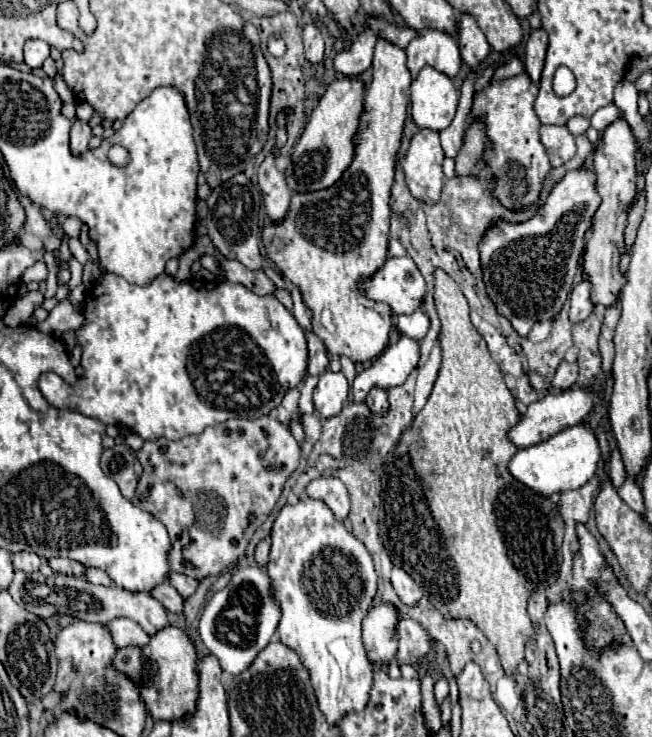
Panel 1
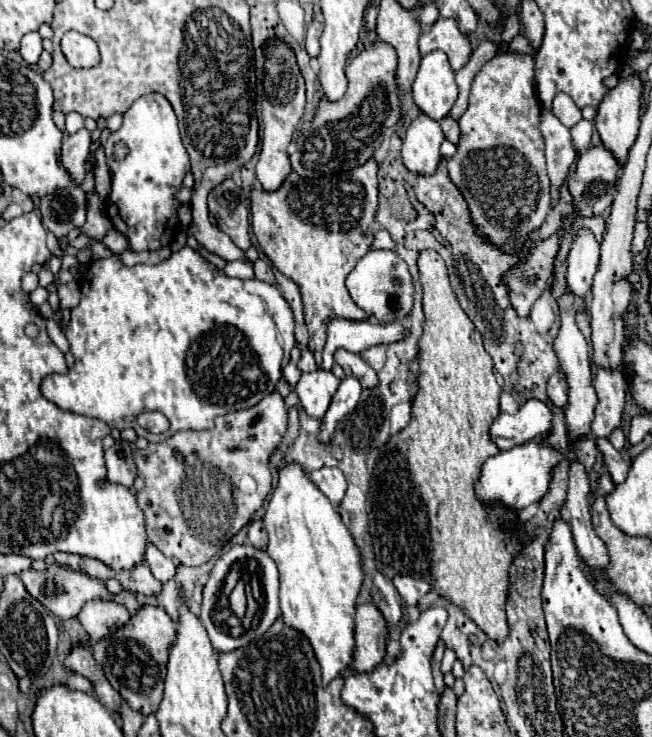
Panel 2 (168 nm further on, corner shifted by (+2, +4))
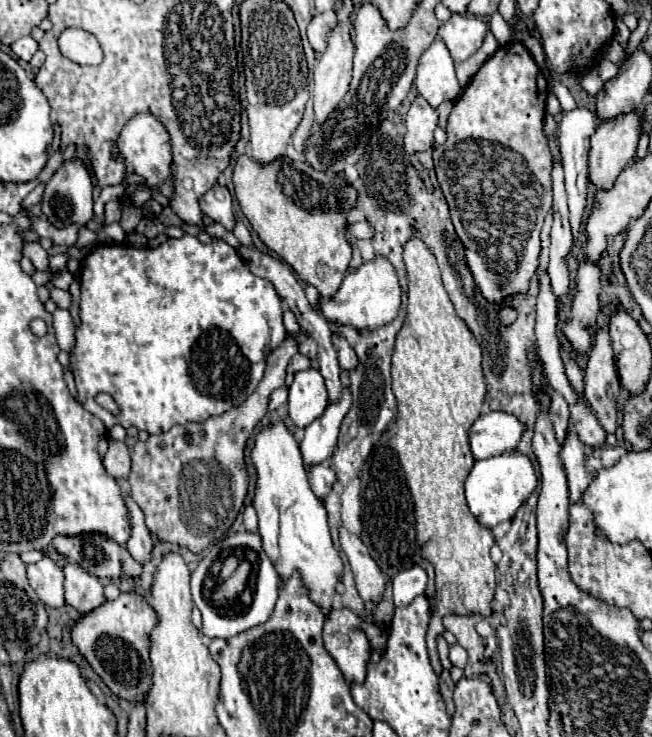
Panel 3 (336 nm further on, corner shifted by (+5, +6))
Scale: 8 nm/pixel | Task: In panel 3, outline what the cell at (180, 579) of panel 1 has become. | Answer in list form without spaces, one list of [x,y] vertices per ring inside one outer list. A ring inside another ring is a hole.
[[[127,496],[125,504],[129,510],[129,520],[131,520],[131,536],[127,540],[127,550],[133,556],[133,560],[143,564],[149,560],[149,554],[153,550],[153,538],[151,538],[149,528],[145,526],[145,516],[141,508],[135,504],[135,500]]]

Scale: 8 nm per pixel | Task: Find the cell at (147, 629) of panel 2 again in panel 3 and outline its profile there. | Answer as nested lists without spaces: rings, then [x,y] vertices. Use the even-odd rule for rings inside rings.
[[[121,592],[115,600],[79,616],[71,626],[71,640],[111,692],[127,704],[135,704],[135,700],[145,702],[147,688],[151,688],[151,628],[155,628],[155,612],[151,612],[147,600],[137,592]]]

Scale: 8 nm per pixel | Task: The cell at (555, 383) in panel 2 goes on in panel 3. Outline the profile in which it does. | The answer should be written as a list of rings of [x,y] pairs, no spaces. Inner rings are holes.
[[[555,390],[551,392],[551,422],[555,426],[555,436],[559,444],[565,444],[567,428],[569,428],[569,408],[563,396],[559,396]]]

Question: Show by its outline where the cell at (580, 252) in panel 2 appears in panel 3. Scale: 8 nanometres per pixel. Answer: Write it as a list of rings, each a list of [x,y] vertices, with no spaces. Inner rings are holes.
[[[575,108],[571,112],[563,114],[563,120],[559,122],[559,144],[561,144],[561,156],[563,156],[563,168],[565,168],[565,188],[569,194],[569,210],[571,210],[571,228],[573,236],[581,236],[583,226],[583,214],[587,204],[587,176],[589,176],[589,138],[595,132],[595,114],[587,108]]]

